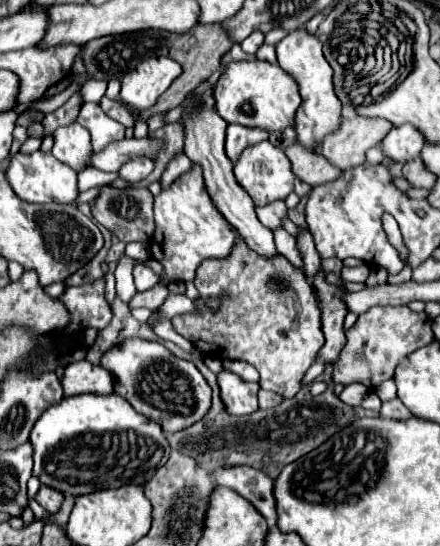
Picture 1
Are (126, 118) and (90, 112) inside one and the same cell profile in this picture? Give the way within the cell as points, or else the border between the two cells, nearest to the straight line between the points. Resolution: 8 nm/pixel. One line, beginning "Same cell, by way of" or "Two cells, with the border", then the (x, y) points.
Two cells, with the border (100, 104), (102, 111), (108, 117), (119, 121), (127, 128)

